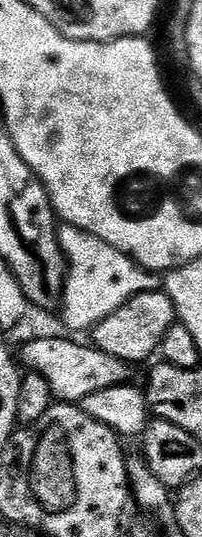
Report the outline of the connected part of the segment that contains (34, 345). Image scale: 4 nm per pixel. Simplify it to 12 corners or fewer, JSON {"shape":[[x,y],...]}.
{"shape":[[68,338],[18,350],[60,404],[129,381],[129,363]]}

